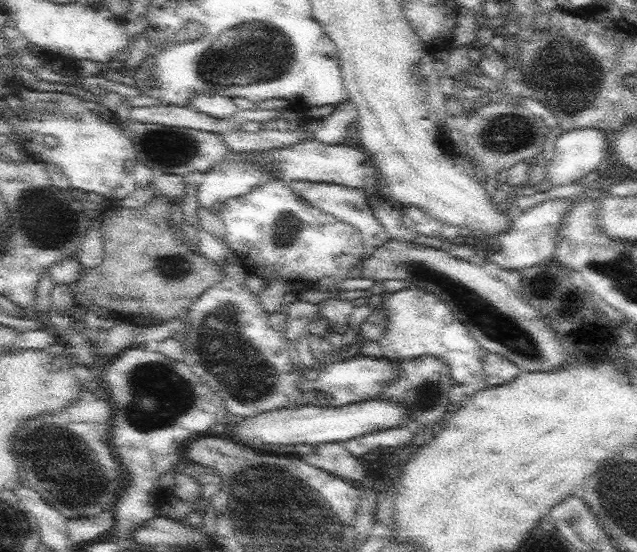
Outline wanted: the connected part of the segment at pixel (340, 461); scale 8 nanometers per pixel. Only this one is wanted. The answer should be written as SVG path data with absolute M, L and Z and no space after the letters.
M345 442L324 443L317 446L317 467L333 473L341 479L358 484L365 477L365 465L345 446Z

